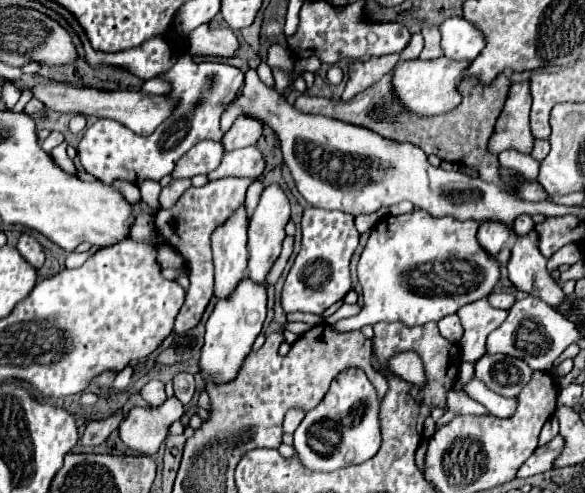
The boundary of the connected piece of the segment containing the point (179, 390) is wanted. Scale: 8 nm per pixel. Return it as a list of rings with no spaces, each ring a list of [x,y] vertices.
[[[180,372],[174,376],[174,396],[182,402],[188,404],[194,396],[194,378],[188,372]]]

